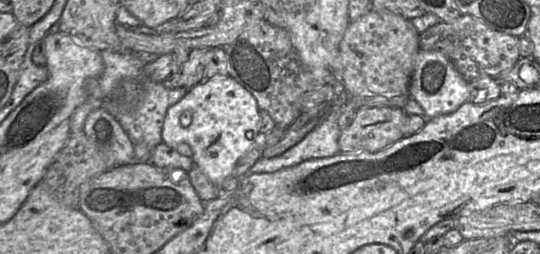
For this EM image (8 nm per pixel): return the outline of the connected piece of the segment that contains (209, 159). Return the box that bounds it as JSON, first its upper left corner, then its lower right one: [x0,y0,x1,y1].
[162,76,262,185]

